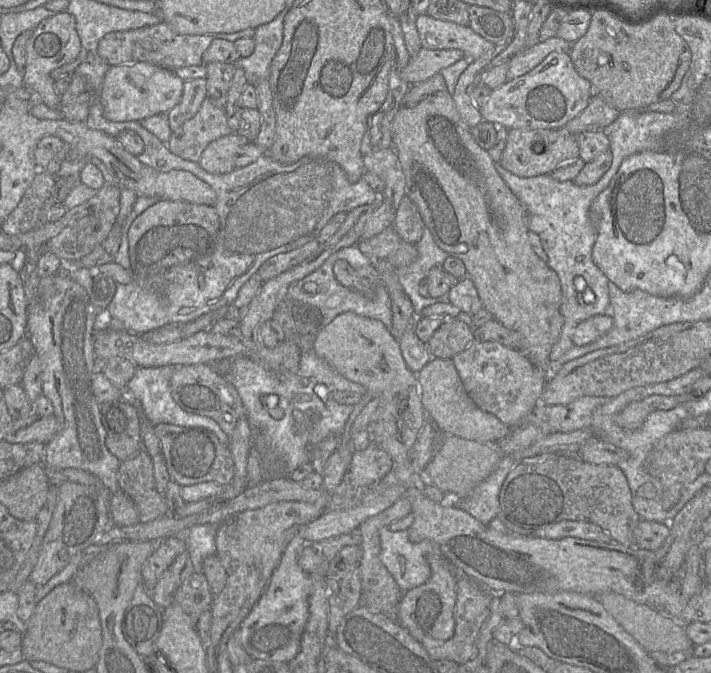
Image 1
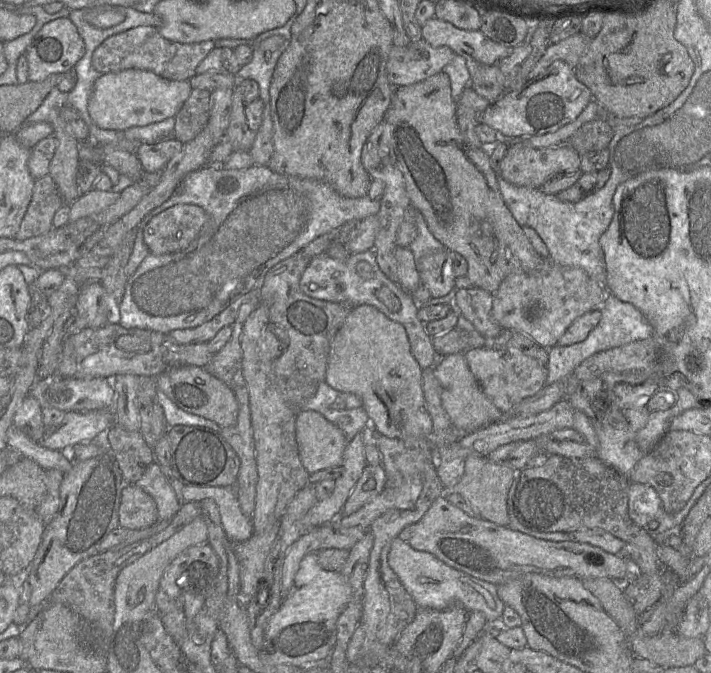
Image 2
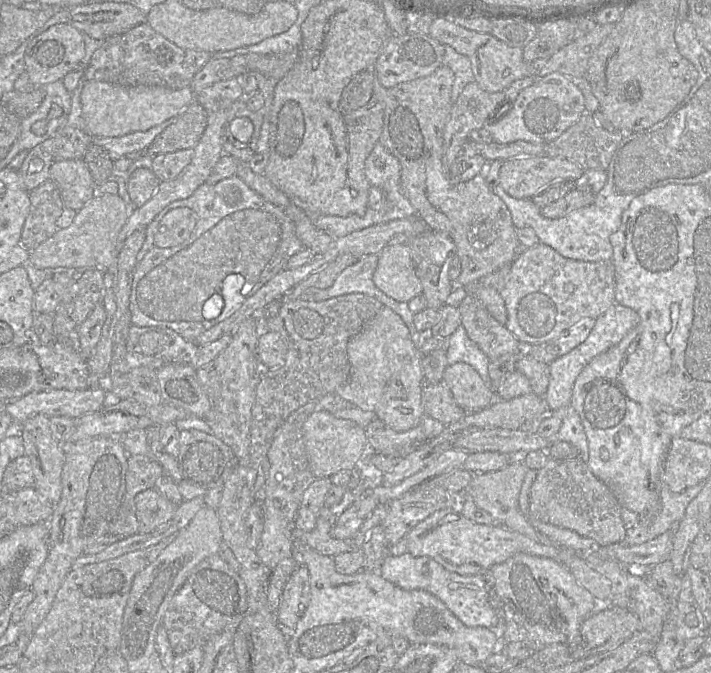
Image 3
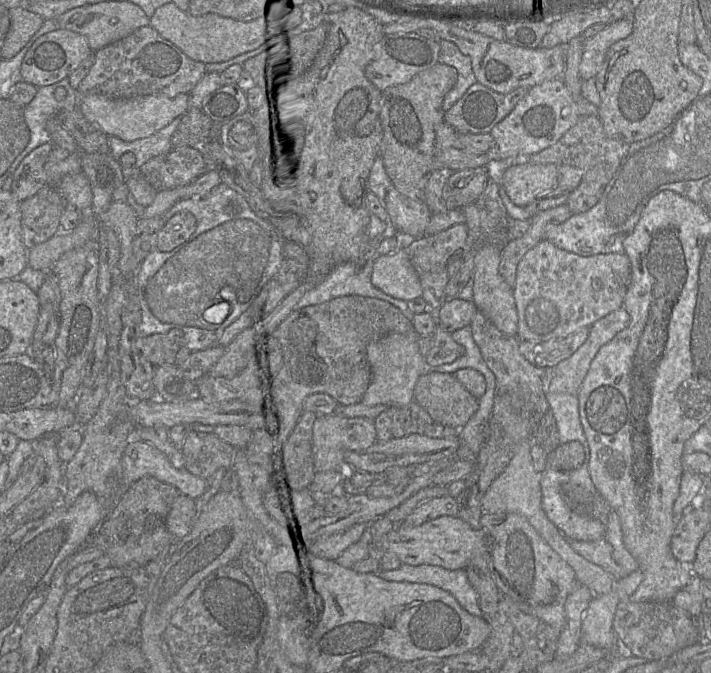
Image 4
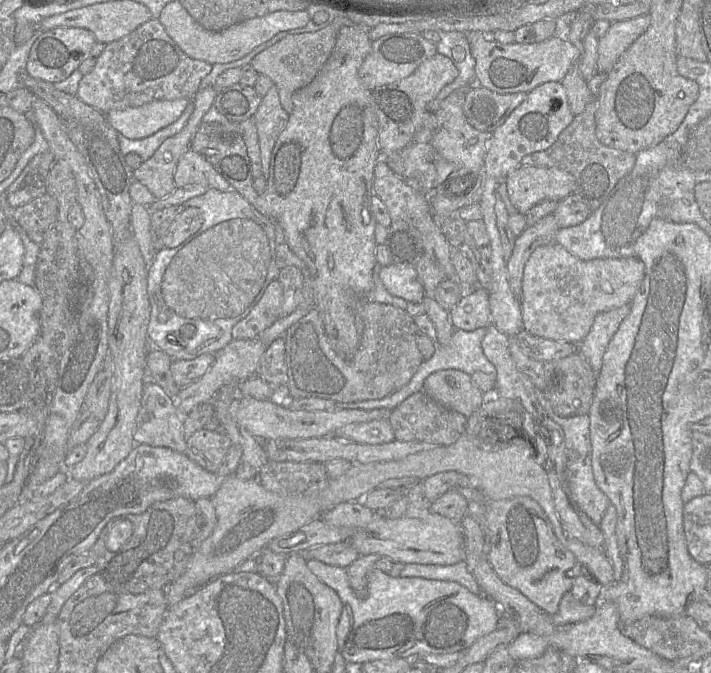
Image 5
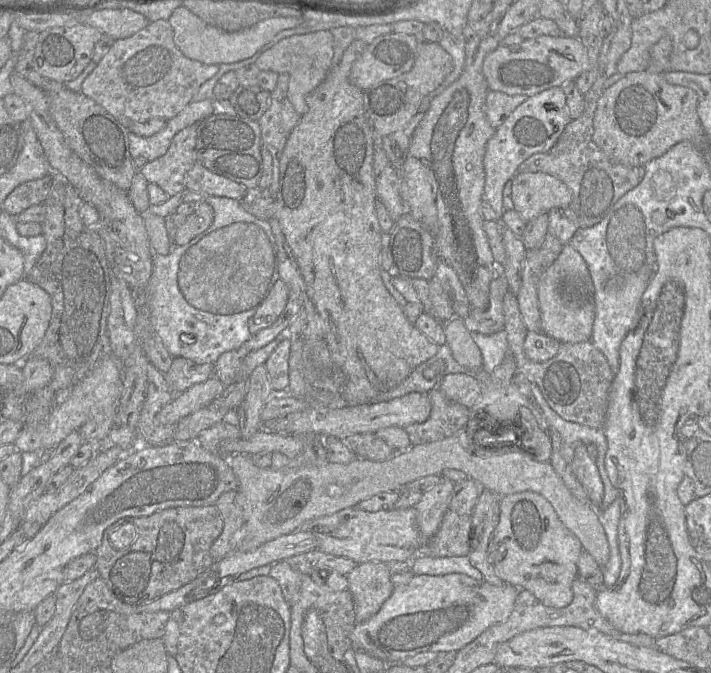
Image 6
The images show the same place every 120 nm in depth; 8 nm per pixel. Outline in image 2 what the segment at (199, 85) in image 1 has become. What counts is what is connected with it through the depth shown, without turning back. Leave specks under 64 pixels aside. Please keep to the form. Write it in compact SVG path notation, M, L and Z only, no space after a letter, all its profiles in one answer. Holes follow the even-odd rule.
M192 89L190 96L174 116L173 137L181 143L194 139L206 126L210 115L208 90Z

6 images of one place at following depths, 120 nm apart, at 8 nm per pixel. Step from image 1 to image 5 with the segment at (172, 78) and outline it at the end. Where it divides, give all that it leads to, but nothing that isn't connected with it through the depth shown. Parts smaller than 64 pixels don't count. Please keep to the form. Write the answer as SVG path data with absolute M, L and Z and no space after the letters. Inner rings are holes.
M154 100L137 107L110 111L105 114L111 126L126 138L139 140L175 122L190 100Z

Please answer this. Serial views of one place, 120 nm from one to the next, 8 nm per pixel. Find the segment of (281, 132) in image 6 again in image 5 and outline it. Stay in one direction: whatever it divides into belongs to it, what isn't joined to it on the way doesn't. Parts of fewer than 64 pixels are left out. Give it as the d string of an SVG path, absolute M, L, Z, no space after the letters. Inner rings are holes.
M275 85L262 97L257 111L251 118L256 125L260 147L261 168L263 176L267 181L273 147L289 119L289 114L280 103L278 89Z

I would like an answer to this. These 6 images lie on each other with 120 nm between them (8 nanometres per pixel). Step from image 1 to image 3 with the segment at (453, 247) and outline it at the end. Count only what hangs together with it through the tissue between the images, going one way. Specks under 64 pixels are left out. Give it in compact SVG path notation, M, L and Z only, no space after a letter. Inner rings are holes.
M441 65L429 76L400 83L386 91L384 123L379 141L400 162L400 186L405 197L430 231L448 234L455 243L457 255L461 260L461 273L455 284L465 286L476 283L517 257L522 247L516 235L511 213L503 200L495 194L481 173L466 182L454 182L442 163L443 133L449 119L452 102L450 100L454 72Z

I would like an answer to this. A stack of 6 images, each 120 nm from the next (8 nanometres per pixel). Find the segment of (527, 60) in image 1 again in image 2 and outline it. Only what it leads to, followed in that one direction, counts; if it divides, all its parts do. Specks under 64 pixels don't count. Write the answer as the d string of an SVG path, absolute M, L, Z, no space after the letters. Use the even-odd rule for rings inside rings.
M578 33L558 43L550 43L543 56L530 72L529 79L544 72L556 60L564 61L574 69L591 39Z

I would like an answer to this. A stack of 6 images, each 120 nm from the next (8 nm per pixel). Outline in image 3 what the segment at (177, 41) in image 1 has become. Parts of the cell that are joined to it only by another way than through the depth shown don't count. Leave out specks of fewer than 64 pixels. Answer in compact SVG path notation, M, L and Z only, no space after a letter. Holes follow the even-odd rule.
M148 23L104 40L93 53L85 79L120 86L162 86L182 89L191 85L196 73L211 59L207 51L183 49L156 32Z

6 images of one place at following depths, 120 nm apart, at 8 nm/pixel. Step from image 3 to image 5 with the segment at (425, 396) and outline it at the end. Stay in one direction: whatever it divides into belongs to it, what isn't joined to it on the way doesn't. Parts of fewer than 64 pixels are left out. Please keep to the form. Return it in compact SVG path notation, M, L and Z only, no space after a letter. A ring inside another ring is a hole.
M455 369L432 373L423 390L440 405L469 418L485 402L486 395L472 382L471 376Z

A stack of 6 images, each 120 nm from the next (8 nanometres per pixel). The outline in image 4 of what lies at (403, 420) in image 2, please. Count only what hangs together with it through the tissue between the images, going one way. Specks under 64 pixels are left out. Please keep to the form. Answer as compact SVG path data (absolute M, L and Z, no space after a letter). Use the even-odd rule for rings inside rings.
M416 332L412 335L390 333L381 339L368 344L366 348L366 355L371 367L372 379L368 389L360 400L362 404L368 406L385 404L389 407L404 407L414 400L414 389L416 383L421 375L428 372L424 357L421 355L418 348L418 337L419 336Z

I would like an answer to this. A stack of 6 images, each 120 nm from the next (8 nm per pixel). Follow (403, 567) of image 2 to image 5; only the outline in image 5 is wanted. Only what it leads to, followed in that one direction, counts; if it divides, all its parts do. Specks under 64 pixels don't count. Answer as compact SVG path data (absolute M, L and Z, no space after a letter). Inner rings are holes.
M465 560L452 565L408 563L405 564L399 576L457 582L471 593L481 594L479 584L474 575L467 569Z

